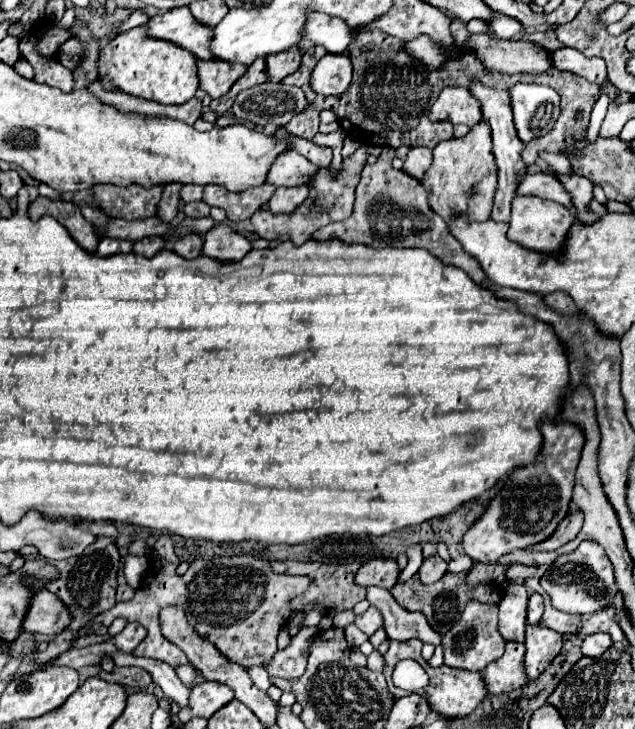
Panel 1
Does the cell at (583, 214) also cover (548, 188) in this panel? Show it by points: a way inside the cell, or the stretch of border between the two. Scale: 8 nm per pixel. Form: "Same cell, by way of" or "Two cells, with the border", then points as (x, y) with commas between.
Two cells, with the border (551, 173), (557, 178), (558, 183), (562, 184), (565, 192), (568, 192), (575, 212)

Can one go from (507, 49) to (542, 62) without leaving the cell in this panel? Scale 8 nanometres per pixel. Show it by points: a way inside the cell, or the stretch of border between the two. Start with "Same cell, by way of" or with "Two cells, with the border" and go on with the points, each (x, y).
Same cell, by way of (524, 60)

